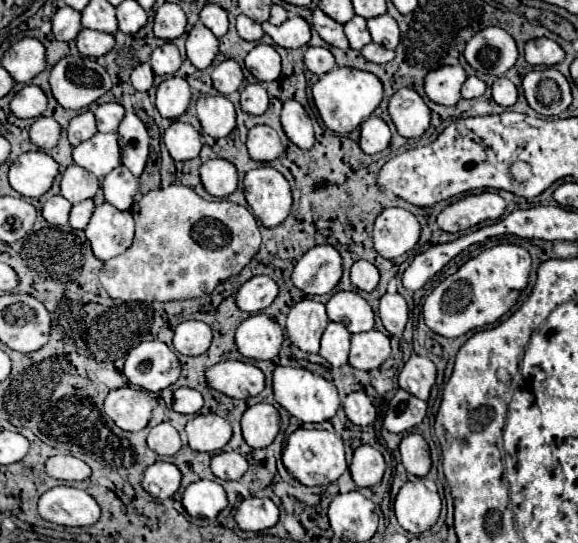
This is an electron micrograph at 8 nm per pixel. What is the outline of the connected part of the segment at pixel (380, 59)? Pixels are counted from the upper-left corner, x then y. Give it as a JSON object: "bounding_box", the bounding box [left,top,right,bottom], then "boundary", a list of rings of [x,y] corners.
{"bounding_box":[361,42,395,64],"boundary":[[[369,42],[367,46],[363,46],[361,54],[369,60],[369,62],[375,62],[375,64],[387,64],[395,58],[395,52],[389,50],[389,48],[383,48],[381,44],[375,44],[375,42]]]}

